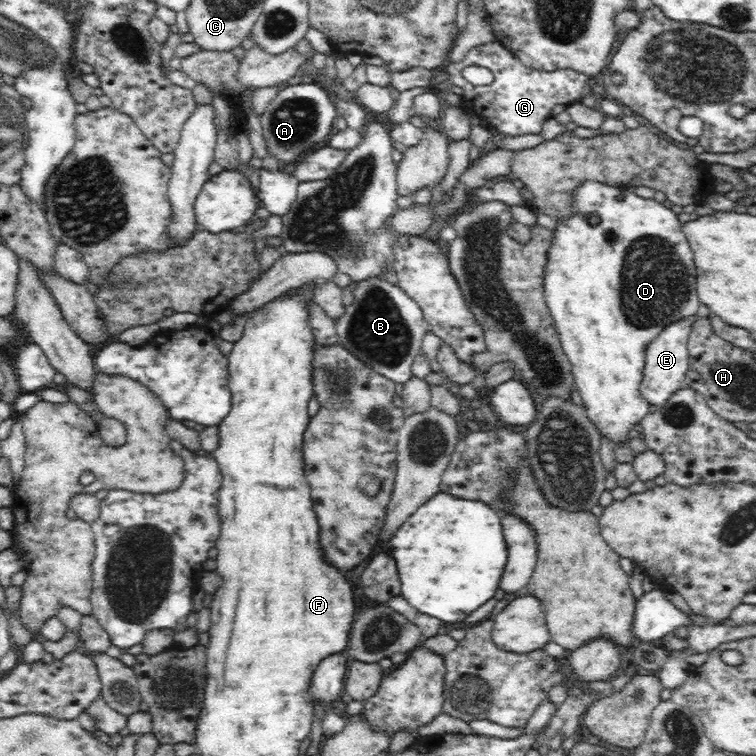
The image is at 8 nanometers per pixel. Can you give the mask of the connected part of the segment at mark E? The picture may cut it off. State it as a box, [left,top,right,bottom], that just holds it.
[639,315,698,407]

